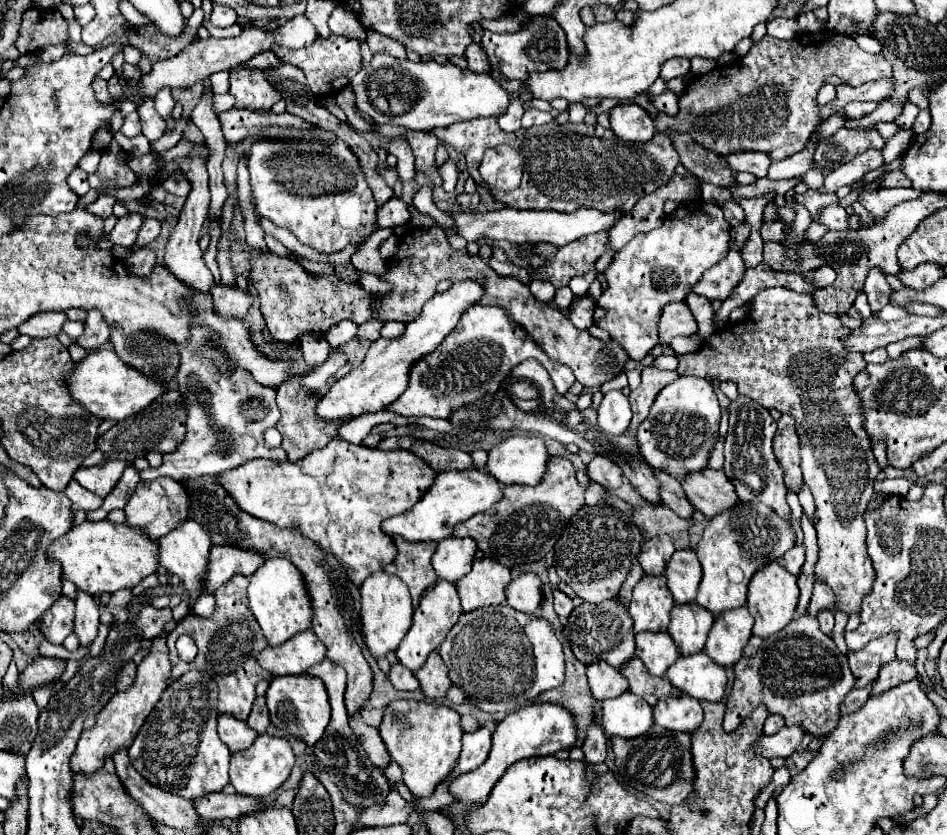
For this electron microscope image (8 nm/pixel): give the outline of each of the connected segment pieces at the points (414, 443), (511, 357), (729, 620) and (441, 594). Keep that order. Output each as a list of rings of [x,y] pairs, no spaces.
[[[411,436],[401,438],[383,438],[379,442],[381,450],[409,450],[419,456],[425,464],[429,464],[437,474],[447,470],[469,470],[473,468],[473,460],[467,452],[459,452],[453,448],[441,448],[431,442],[423,442]]]
[[[481,304],[471,306],[461,316],[457,328],[435,348],[435,352],[413,364],[407,390],[385,410],[407,418],[427,416],[447,420],[457,408],[465,408],[465,404],[473,404],[473,400],[481,400],[481,396],[495,396],[505,376],[509,376],[509,372],[527,358],[535,358],[549,372],[559,394],[565,394],[575,382],[573,372],[563,364],[549,360],[545,352],[541,352],[539,344],[529,338],[525,328],[509,320],[509,314],[503,308]]]
[[[747,608],[723,612],[709,632],[705,654],[723,668],[733,668],[743,656],[743,648],[751,638],[751,628],[753,618]]]
[[[445,580],[435,582],[433,588],[429,588],[421,596],[421,602],[419,602],[417,610],[413,612],[413,624],[411,624],[409,632],[405,634],[405,638],[401,640],[401,644],[395,652],[399,664],[409,668],[411,672],[421,668],[421,664],[425,664],[427,656],[441,646],[441,642],[445,640],[449,628],[453,628],[453,624],[457,624],[461,614],[463,614],[463,610],[461,610],[461,602],[459,602],[459,594],[455,590],[455,584],[445,582]]]

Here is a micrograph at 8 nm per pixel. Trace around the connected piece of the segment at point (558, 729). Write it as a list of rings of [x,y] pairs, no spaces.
[[[533,704],[533,706],[521,708],[521,710],[505,716],[495,726],[493,746],[491,746],[487,762],[481,764],[479,768],[475,768],[473,772],[457,776],[449,784],[449,794],[453,794],[455,800],[463,802],[469,808],[481,806],[489,798],[489,792],[493,790],[497,780],[505,774],[505,770],[511,764],[525,760],[525,758],[533,758],[533,756],[553,756],[555,752],[559,752],[563,748],[571,748],[575,744],[575,740],[577,740],[577,734],[575,734],[573,716],[565,708],[555,706],[555,704]]]

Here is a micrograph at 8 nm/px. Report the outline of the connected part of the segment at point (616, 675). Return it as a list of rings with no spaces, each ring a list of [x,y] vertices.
[[[595,662],[595,664],[587,666],[587,678],[589,678],[591,694],[599,702],[617,698],[623,692],[627,692],[625,676],[621,676],[621,672],[617,668],[611,668],[605,662]]]

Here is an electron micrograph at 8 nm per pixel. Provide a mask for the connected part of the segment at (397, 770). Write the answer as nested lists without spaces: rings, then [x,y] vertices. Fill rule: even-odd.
[[[393,759],[386,766],[384,774],[394,784],[402,782],[402,769]]]

